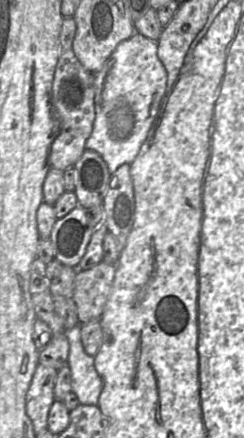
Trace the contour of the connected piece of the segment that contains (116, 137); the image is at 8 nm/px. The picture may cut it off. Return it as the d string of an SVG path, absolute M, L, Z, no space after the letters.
M135 32L118 44L102 69L94 74L95 120L85 147L101 155L110 174L123 164L135 162L158 114L167 72L157 51L158 42Z

